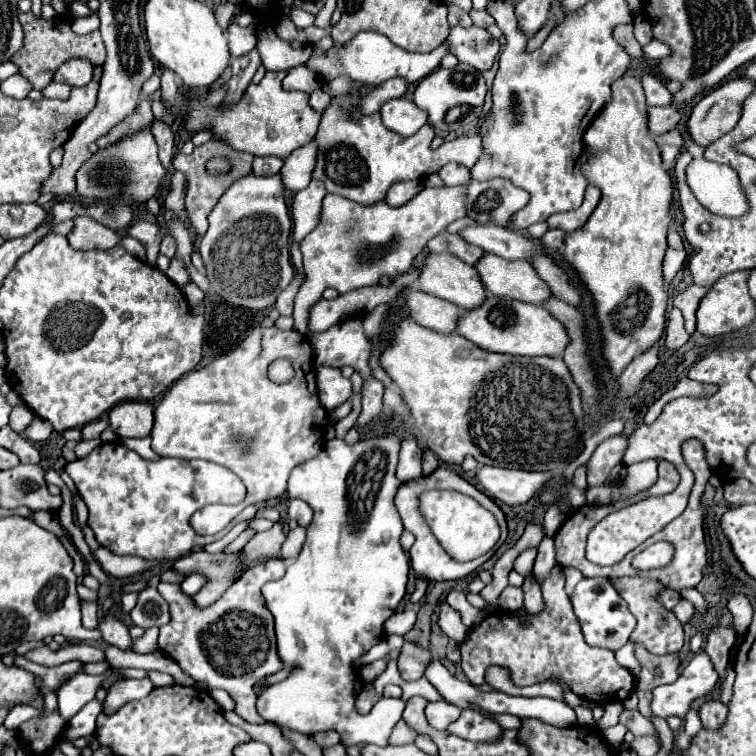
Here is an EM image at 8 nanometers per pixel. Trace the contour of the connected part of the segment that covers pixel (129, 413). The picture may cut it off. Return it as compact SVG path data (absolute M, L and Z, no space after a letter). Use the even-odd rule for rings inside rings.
M122 402L108 414L108 424L122 438L144 438L154 424L154 406L150 402Z

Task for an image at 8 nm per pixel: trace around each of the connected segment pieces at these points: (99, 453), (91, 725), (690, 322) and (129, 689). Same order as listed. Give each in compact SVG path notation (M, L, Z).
M120 442L100 444L84 460L68 462L64 466L64 472L74 480L82 500L90 510L88 526L94 530L100 546L108 548L114 554L142 556L146 560L176 560L188 554L194 546L206 546L222 538L228 530L222 530L214 536L198 536L190 526L190 516L208 504L238 504L246 496L246 488L240 484L240 478L224 466L212 464L208 460L186 462L176 458L160 458L156 462L148 462Z
M92 700L86 704L70 722L68 722L68 738L80 738L80 736L92 736L96 730L96 718L102 710L102 704L98 700Z
M692 284L688 290L680 292L676 298L674 298L674 306L682 310L684 314L684 320L686 320L686 332L692 336L694 330L696 330L696 308L702 300L702 296L710 290L710 286L696 286Z
M150 678L144 680L122 680L118 682L114 688L110 688L106 702L104 702L104 712L112 714L116 712L122 704L132 702L132 700L140 700L144 696L148 696L152 692L154 684Z

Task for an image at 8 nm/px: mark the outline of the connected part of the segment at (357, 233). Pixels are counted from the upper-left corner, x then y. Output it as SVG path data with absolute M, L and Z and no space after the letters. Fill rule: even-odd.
M466 186L424 188L408 204L404 204L400 208L392 208L386 202L378 202L370 208L364 208L360 204L354 204L348 198L342 198L336 194L326 194L324 204L322 204L320 224L300 242L302 256L304 256L306 282L302 284L302 288L296 296L296 306L294 306L294 316L292 316L294 318L294 330L302 330L302 314L306 314L316 300L320 300L320 296L326 288L336 288L340 294L346 294L350 290L378 284L380 276L384 276L384 274L394 280L396 276L408 272L412 266L412 260L424 250L426 242L432 236L442 232L450 222L466 216L464 196L466 196Z

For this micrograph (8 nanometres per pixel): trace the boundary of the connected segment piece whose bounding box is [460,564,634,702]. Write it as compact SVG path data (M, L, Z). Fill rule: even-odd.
M560 564L552 568L548 580L544 580L540 588L544 598L544 608L538 614L528 614L524 608L508 614L492 612L468 632L466 640L460 644L462 670L466 678L472 684L482 684L486 668L490 664L498 664L510 668L514 684L520 687L546 680L562 680L574 694L592 702L598 702L600 695L604 700L604 694L628 696L634 690L632 672L616 662L612 650L588 646L584 642L570 598L564 592L564 572Z

